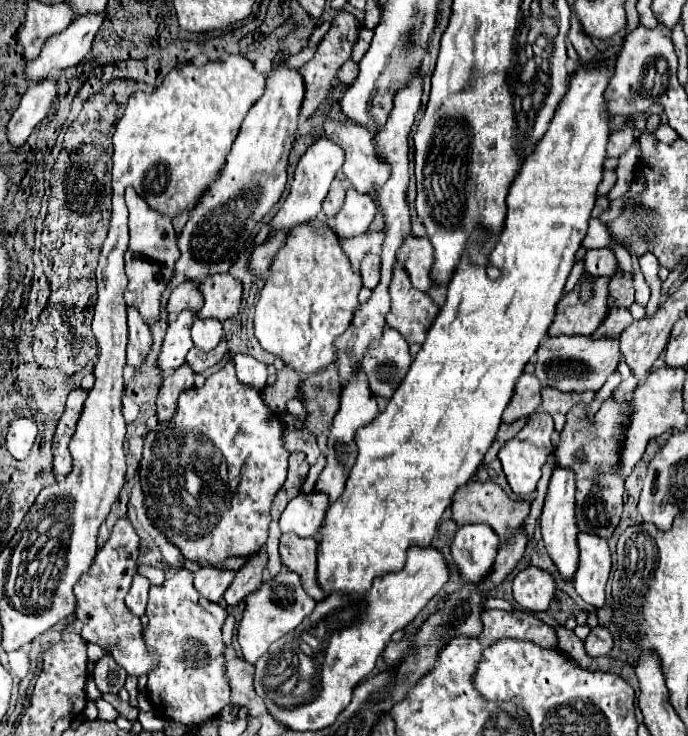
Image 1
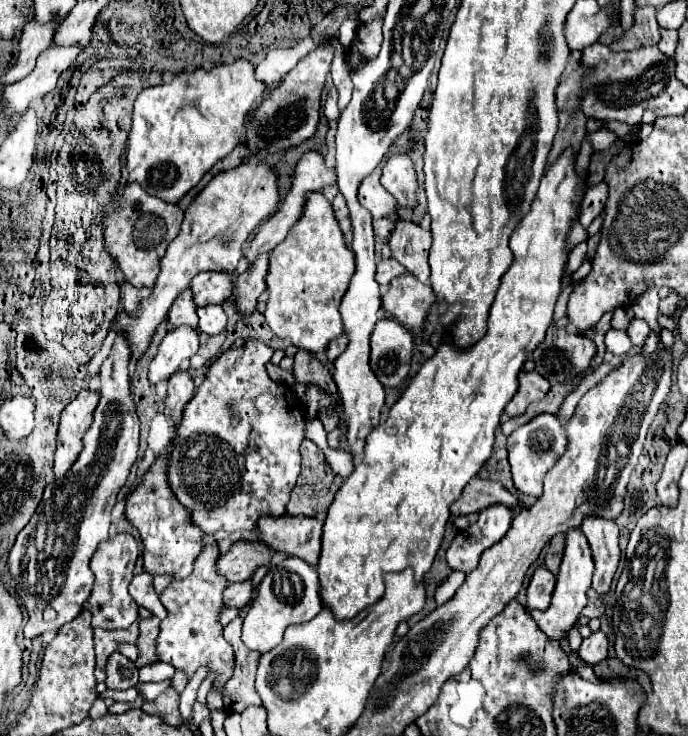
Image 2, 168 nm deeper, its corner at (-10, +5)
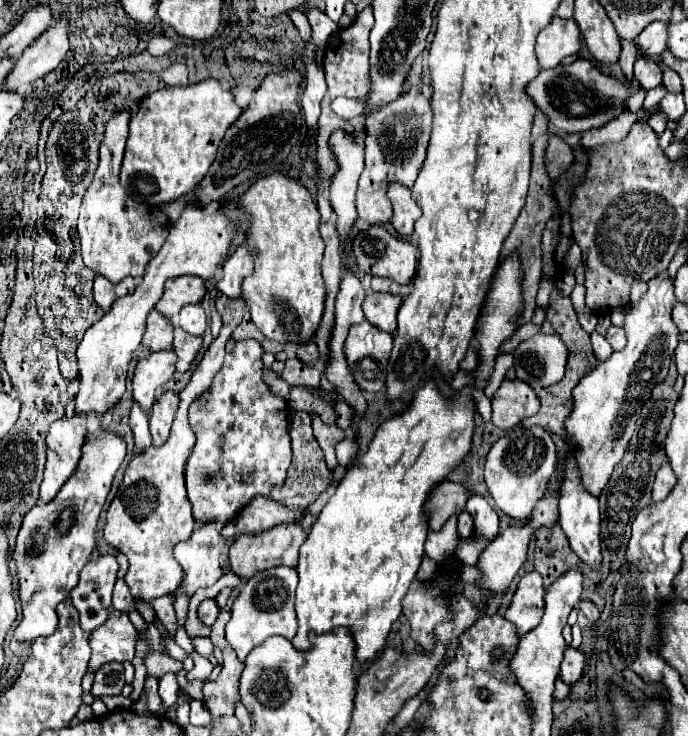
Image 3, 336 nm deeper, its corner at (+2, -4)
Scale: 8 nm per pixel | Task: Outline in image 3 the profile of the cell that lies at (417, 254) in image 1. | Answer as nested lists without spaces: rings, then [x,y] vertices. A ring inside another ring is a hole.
[[[370,226],[366,232],[360,232],[352,242],[352,254],[356,256],[358,268],[372,274],[372,276],[386,276],[396,280],[398,284],[410,284],[416,276],[416,262],[418,262],[418,248],[408,240],[396,238],[386,232],[384,226]]]

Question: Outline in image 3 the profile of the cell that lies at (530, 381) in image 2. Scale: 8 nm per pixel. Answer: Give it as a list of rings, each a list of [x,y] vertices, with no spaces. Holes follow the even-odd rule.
[[[504,380],[502,386],[498,388],[498,392],[492,398],[492,424],[502,428],[502,430],[508,430],[508,428],[516,426],[522,418],[532,416],[536,412],[538,412],[538,396],[522,380]]]

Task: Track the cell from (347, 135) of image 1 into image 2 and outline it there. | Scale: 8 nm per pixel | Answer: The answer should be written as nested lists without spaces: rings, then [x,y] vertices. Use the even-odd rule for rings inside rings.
[[[392,155],[392,159],[388,159],[384,165],[380,183],[386,187],[388,193],[398,199],[400,207],[414,209],[418,205],[418,181],[410,157]]]

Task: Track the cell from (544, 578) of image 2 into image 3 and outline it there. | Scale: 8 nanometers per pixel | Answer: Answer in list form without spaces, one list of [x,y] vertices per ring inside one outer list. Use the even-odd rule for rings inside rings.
[[[528,572],[526,576],[522,576],[518,584],[518,590],[506,612],[506,620],[516,624],[518,634],[526,634],[540,622],[542,612],[544,612],[542,576],[538,572]]]

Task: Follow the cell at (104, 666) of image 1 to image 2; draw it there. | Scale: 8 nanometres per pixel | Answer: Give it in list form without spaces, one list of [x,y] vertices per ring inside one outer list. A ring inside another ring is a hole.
[[[116,653],[116,655],[108,657],[106,675],[108,675],[106,677],[106,687],[108,689],[122,691],[122,689],[130,689],[138,683],[136,665],[128,657],[124,657],[122,653]]]

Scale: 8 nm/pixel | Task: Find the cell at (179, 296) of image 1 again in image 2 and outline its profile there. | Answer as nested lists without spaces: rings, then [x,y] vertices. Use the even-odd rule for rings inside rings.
[[[184,291],[176,297],[176,301],[172,303],[170,311],[168,311],[168,323],[174,327],[180,325],[190,325],[196,327],[198,319],[196,319],[196,305],[192,303],[192,291]]]

